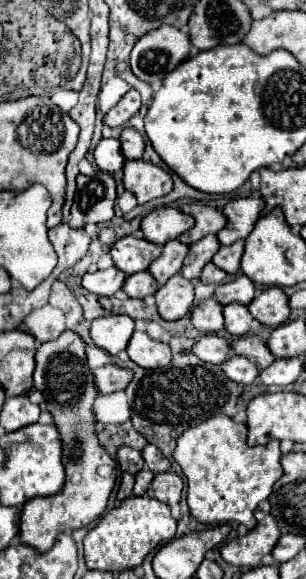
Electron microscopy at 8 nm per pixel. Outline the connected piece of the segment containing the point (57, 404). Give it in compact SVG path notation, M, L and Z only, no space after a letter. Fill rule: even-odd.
M64 331L58 339L42 343L36 351L34 387L44 393L48 411L52 413L60 431L64 447L62 461L66 467L66 483L60 493L52 497L30 499L22 509L20 541L38 553L48 551L60 533L86 527L100 519L116 481L116 463L98 443L96 419L92 413L92 403L98 393L94 389L94 377L86 363L84 351L86 343L74 331Z

